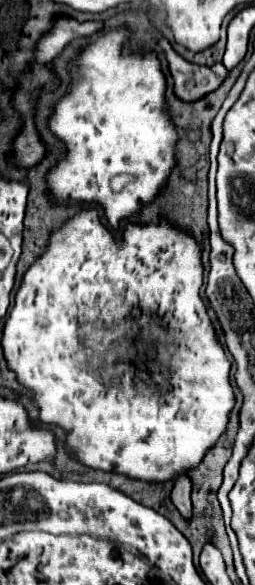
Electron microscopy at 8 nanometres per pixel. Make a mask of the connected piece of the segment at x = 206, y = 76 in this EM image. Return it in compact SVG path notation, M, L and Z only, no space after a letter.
M160 40L160 46L166 54L168 70L174 78L174 94L186 102L198 100L208 92L216 90L228 74L228 70L222 64L214 64L208 68L184 60L168 40Z

